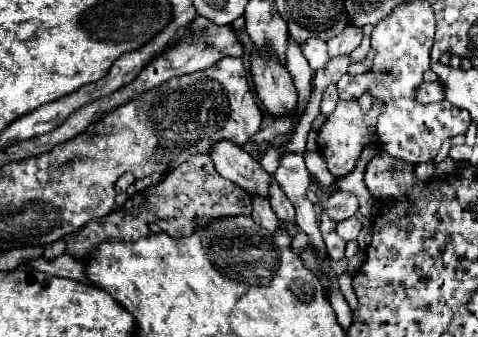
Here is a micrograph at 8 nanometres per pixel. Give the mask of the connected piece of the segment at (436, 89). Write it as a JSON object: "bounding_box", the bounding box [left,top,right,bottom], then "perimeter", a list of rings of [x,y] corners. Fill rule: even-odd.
{"bounding_box":[415,81,443,103],"perimeter":[[[435,81],[435,83],[421,83],[415,89],[415,101],[417,103],[435,103],[435,101],[443,101],[443,87]]]}

